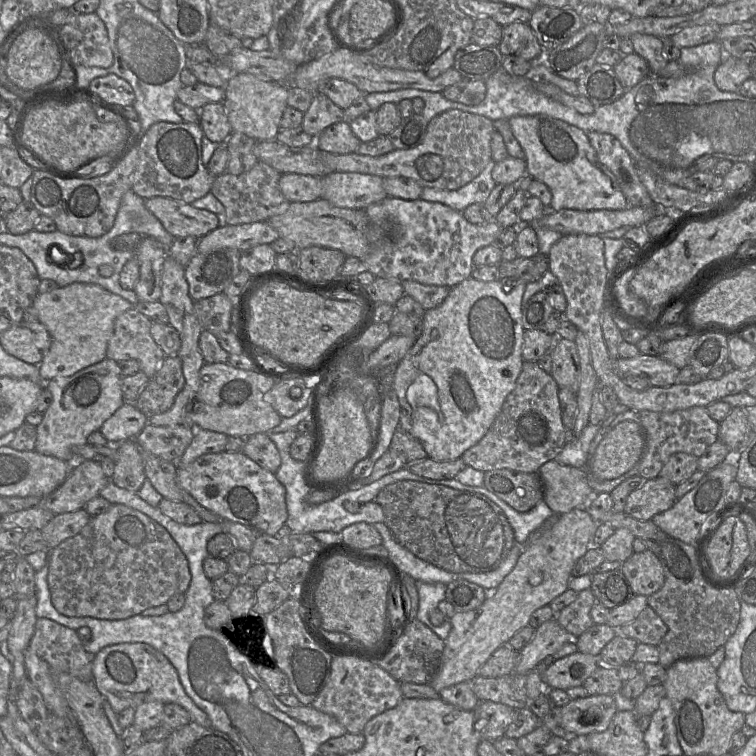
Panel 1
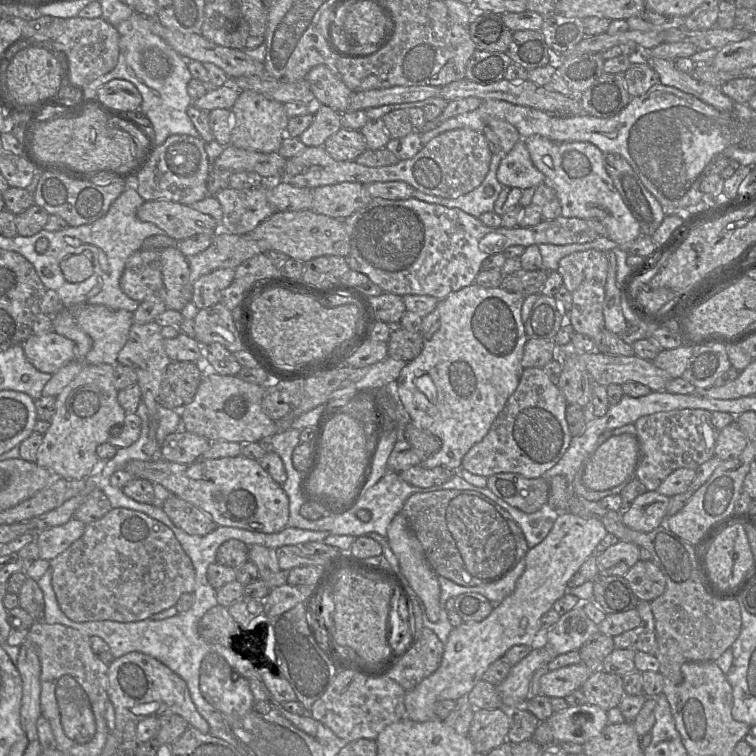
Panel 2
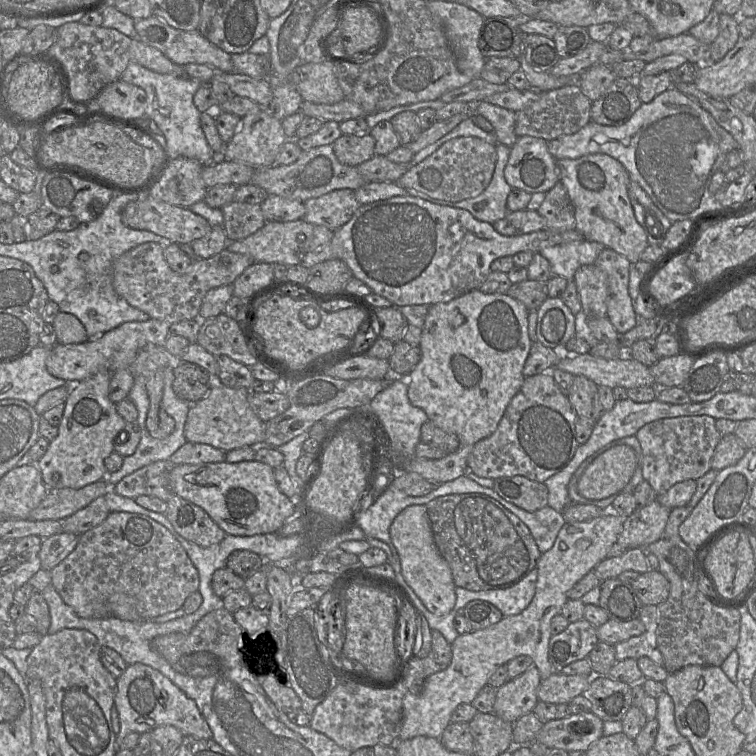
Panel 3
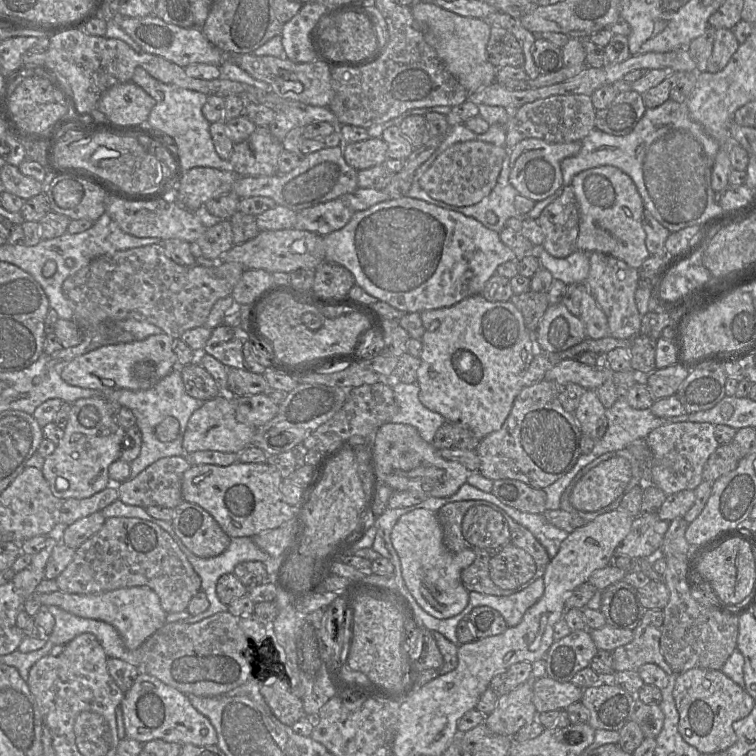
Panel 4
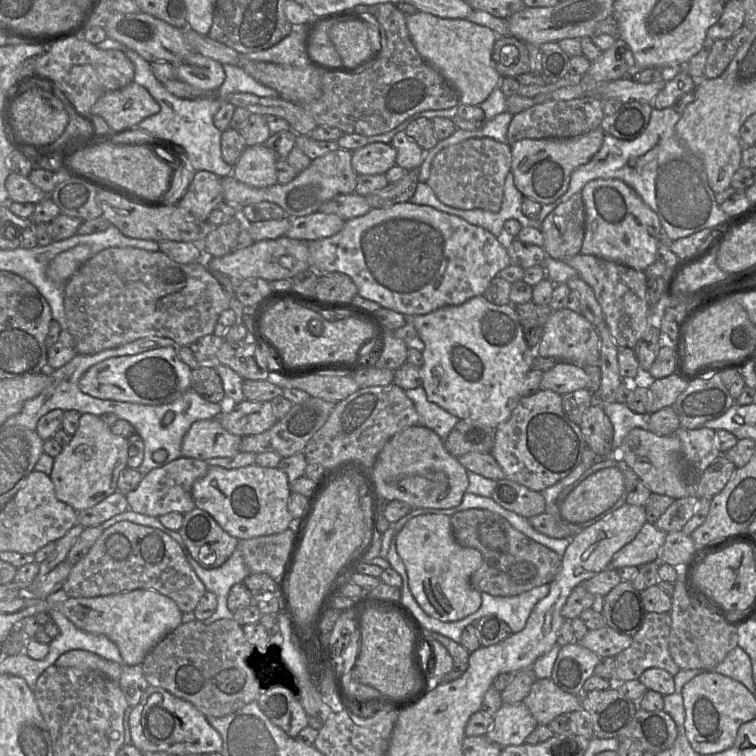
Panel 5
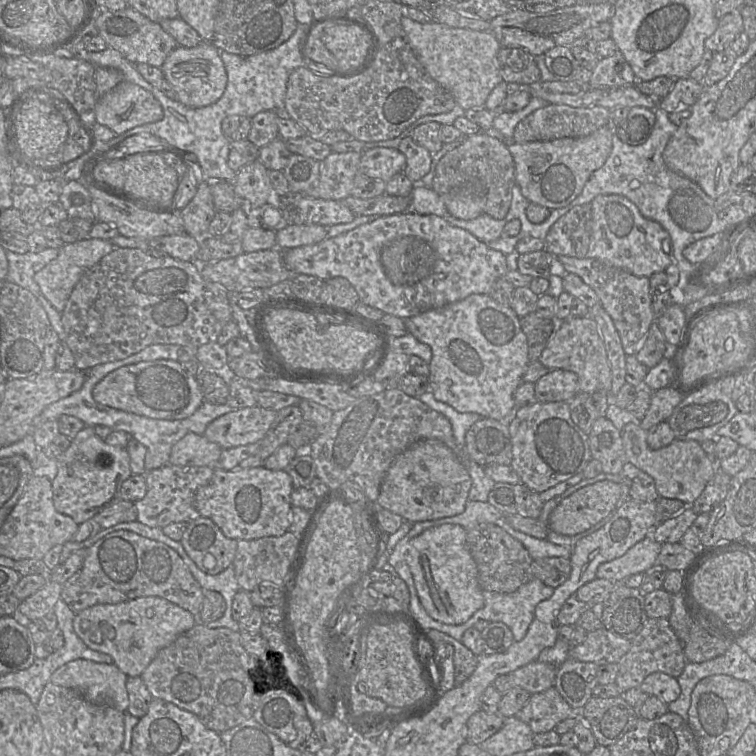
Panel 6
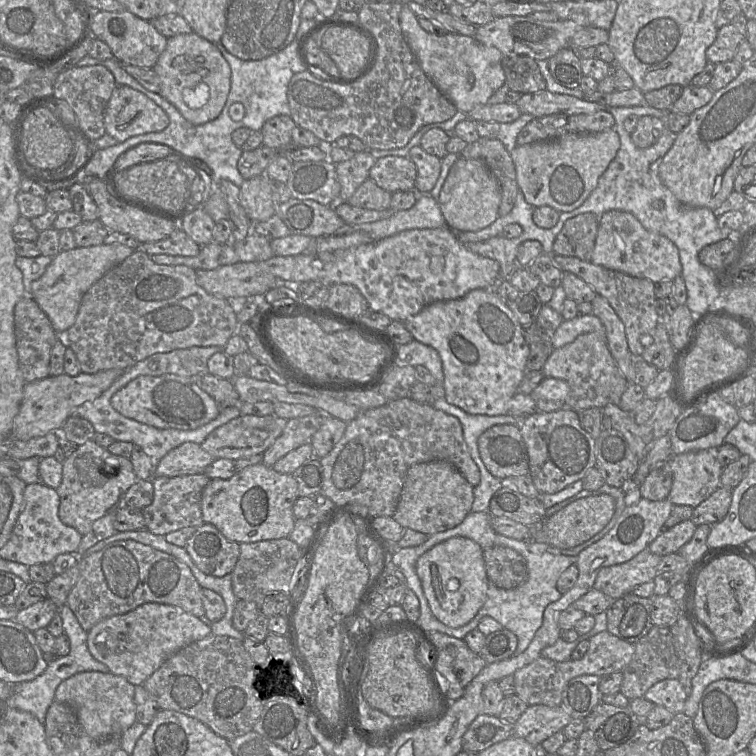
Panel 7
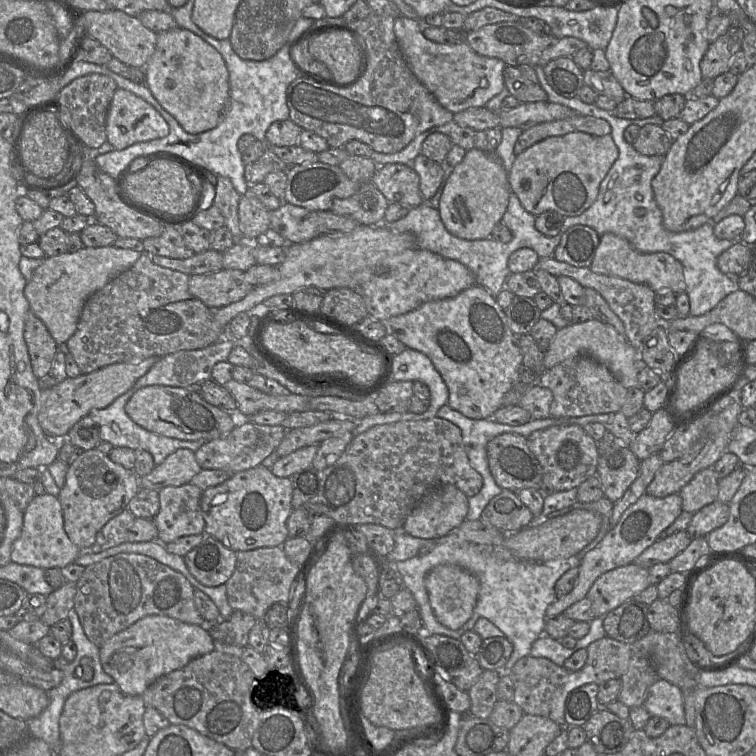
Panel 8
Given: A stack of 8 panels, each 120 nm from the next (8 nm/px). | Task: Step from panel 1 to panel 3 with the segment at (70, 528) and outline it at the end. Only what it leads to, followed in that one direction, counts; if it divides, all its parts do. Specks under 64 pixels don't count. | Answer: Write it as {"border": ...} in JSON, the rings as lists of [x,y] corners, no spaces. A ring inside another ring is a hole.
{"border":[[[63,531],[42,539],[38,554],[41,569],[51,571],[75,549],[78,540],[79,536]]]}

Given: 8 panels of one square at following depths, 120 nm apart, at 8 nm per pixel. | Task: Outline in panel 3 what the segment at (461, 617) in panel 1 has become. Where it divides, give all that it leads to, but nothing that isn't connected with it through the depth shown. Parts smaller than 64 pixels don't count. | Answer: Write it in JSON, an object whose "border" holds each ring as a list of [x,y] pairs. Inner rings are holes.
{"border":[[[610,510],[590,521],[566,522],[553,547],[542,553],[538,559],[536,592],[528,607],[517,615],[504,616],[498,623],[485,629],[459,635],[451,644],[450,665],[429,676],[419,692],[404,692],[403,723],[399,740],[417,736],[440,739],[451,723],[452,713],[457,706],[471,703],[488,684],[495,670],[518,656],[529,656],[533,660],[541,680],[551,676],[553,668],[548,657],[549,640],[552,636],[551,621],[555,615],[561,613],[573,586],[607,558],[609,550],[618,541],[624,519]]]}

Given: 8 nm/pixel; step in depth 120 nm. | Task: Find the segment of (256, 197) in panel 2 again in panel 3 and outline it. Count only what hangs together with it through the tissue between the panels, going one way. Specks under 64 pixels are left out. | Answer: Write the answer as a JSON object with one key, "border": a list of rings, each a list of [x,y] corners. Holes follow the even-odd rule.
{"border":[[[233,200],[221,209],[224,216],[222,226],[228,241],[246,238],[259,230],[266,222],[260,204]]]}

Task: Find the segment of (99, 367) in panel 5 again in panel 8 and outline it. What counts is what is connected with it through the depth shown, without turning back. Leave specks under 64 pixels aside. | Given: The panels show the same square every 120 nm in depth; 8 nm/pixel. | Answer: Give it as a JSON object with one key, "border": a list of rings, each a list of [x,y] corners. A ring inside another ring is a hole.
{"border":[[[163,385],[142,387],[126,402],[125,413],[134,423],[149,432],[189,441],[210,441],[225,437],[239,421],[235,413],[226,412],[206,402],[199,394],[199,385],[185,388]]]}

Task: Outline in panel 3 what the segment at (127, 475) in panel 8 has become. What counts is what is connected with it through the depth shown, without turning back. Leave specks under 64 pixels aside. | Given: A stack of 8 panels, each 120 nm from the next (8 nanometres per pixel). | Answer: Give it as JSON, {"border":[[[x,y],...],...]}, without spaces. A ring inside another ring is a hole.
{"border":[[[100,371],[86,380],[72,384],[72,389],[64,402],[65,409],[58,426],[58,435],[49,442],[47,451],[39,461],[33,464],[41,472],[48,490],[54,488],[80,489],[103,479],[106,471],[104,460],[114,451],[115,439],[118,443],[118,435],[126,425],[124,418],[117,412],[116,404],[108,396],[111,374],[109,371]]]}

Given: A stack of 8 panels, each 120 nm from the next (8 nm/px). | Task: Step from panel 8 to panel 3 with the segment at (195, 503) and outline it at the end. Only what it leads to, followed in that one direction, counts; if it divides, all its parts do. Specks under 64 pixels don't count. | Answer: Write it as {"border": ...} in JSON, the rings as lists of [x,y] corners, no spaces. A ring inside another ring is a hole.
{"border":[[[169,460],[150,463],[122,478],[115,484],[114,491],[131,499],[148,495],[167,502],[174,494],[169,486],[169,474],[173,467]]]}

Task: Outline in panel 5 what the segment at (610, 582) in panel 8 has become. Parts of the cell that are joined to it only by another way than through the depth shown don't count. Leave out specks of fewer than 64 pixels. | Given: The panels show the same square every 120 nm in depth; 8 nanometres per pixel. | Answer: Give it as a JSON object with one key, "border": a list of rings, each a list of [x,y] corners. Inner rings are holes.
{"border":[[[646,522],[636,537],[614,554],[608,568],[619,570],[623,567],[640,567],[659,561],[666,536],[666,532]]]}

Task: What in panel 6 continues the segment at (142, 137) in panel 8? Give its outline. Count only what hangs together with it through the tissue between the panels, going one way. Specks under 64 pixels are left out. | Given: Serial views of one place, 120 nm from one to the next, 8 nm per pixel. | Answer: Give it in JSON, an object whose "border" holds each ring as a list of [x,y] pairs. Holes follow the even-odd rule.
{"border":[[[124,80],[99,98],[95,118],[97,123],[120,135],[137,126],[160,121],[163,109],[149,91]]]}

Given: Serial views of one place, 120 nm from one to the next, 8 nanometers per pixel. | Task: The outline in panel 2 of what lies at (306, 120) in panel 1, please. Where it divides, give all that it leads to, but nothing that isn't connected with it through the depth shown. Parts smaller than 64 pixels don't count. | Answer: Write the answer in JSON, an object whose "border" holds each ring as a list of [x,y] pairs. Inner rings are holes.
{"border":[[[320,104],[316,106],[312,124],[299,137],[308,146],[323,146],[326,139],[341,128],[341,114],[333,108]]]}

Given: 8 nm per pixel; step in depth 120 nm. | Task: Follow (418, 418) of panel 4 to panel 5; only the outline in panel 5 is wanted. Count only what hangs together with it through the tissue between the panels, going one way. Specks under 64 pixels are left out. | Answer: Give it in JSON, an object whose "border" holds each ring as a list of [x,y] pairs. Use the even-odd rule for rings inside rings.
{"border":[[[422,386],[407,390],[405,393],[414,403],[419,417],[419,425],[433,430],[445,441],[460,419],[448,413],[437,404],[430,402]]]}

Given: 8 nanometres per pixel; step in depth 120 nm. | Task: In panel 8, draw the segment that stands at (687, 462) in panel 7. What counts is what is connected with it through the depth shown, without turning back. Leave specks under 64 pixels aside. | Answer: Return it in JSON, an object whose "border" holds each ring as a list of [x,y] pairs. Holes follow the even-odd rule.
{"border":[[[714,467],[699,471],[678,493],[682,498],[682,510],[695,513],[717,500],[718,476]]]}

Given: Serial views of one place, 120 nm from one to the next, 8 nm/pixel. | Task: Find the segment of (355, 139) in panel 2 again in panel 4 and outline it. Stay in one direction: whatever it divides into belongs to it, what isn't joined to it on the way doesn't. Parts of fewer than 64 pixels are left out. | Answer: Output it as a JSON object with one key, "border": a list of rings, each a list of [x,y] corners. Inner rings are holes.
{"border":[[[372,138],[348,143],[343,147],[347,164],[355,170],[364,170],[384,164],[387,160],[387,143],[382,138]]]}

